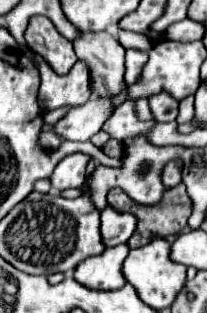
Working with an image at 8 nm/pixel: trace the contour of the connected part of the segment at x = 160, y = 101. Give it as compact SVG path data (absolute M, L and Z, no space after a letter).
M168 92L150 96L148 104L154 114L154 120L158 120L158 122L172 122L178 116L178 100L174 100Z

